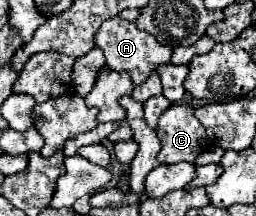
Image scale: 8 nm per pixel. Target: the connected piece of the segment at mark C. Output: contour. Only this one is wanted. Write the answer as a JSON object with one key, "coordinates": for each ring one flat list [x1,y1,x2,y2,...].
{"coordinates":[[171,105,163,111,157,125,157,137,161,141,157,159,163,165,181,161,195,163,195,157,209,147,207,137,203,135,203,125,187,105]]}

